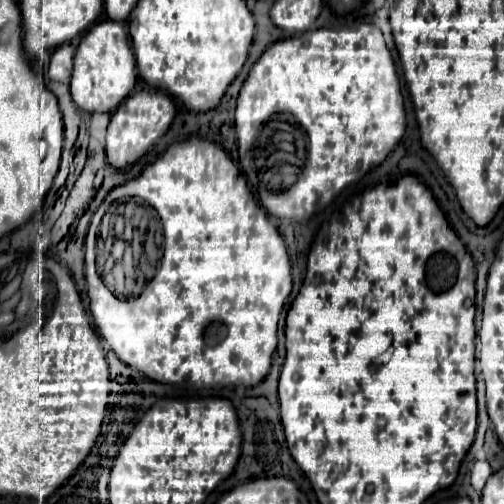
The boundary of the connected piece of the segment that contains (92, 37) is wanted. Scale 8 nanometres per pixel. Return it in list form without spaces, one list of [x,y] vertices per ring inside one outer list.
[[[113,20],[97,22],[77,46],[71,76],[71,96],[75,104],[87,112],[113,112],[121,100],[131,94],[135,82],[135,58],[125,26]]]

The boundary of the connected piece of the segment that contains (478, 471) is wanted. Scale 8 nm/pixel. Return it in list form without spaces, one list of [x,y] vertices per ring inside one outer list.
[[[477,460],[477,462],[473,464],[473,468],[471,468],[471,484],[473,484],[473,488],[475,488],[477,492],[481,492],[483,486],[485,486],[485,482],[487,482],[487,478],[489,478],[491,474],[493,474],[493,472],[491,472],[489,462],[487,462],[487,460]]]

